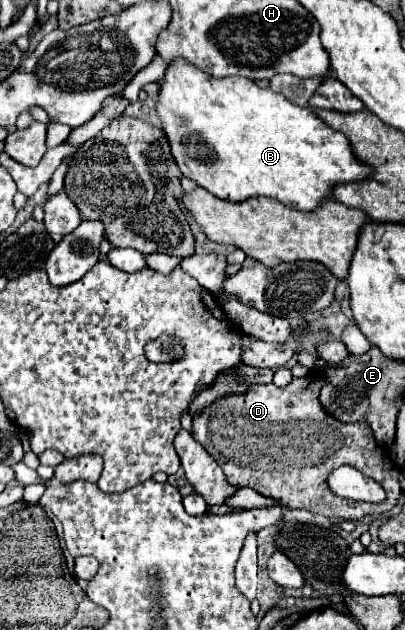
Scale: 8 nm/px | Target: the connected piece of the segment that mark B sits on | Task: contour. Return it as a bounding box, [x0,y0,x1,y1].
[156,61,372,211]

